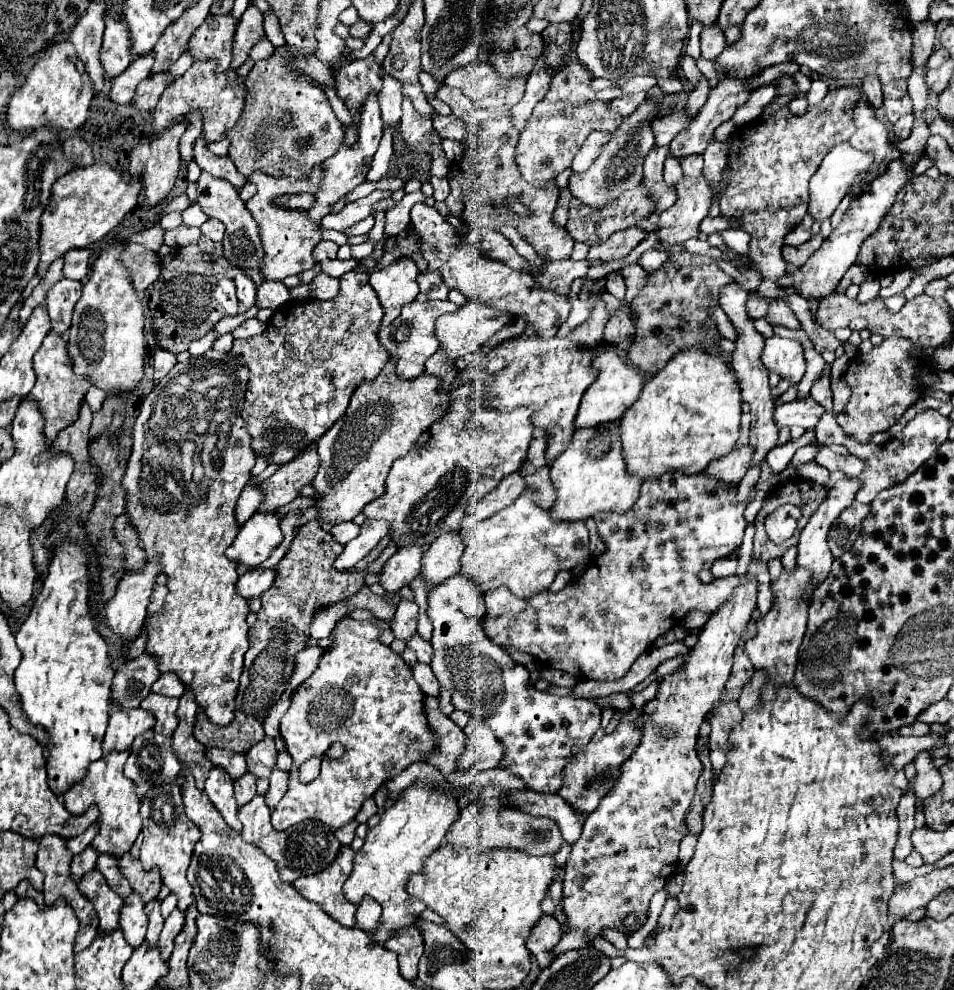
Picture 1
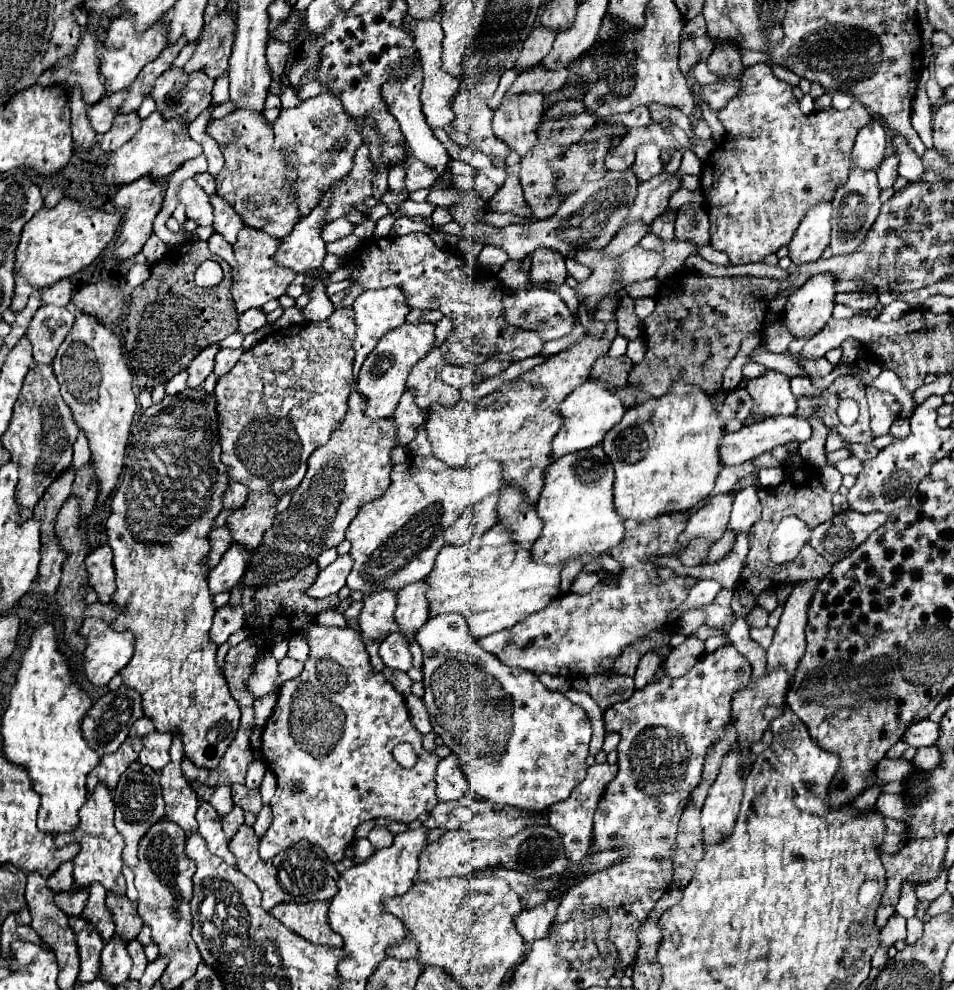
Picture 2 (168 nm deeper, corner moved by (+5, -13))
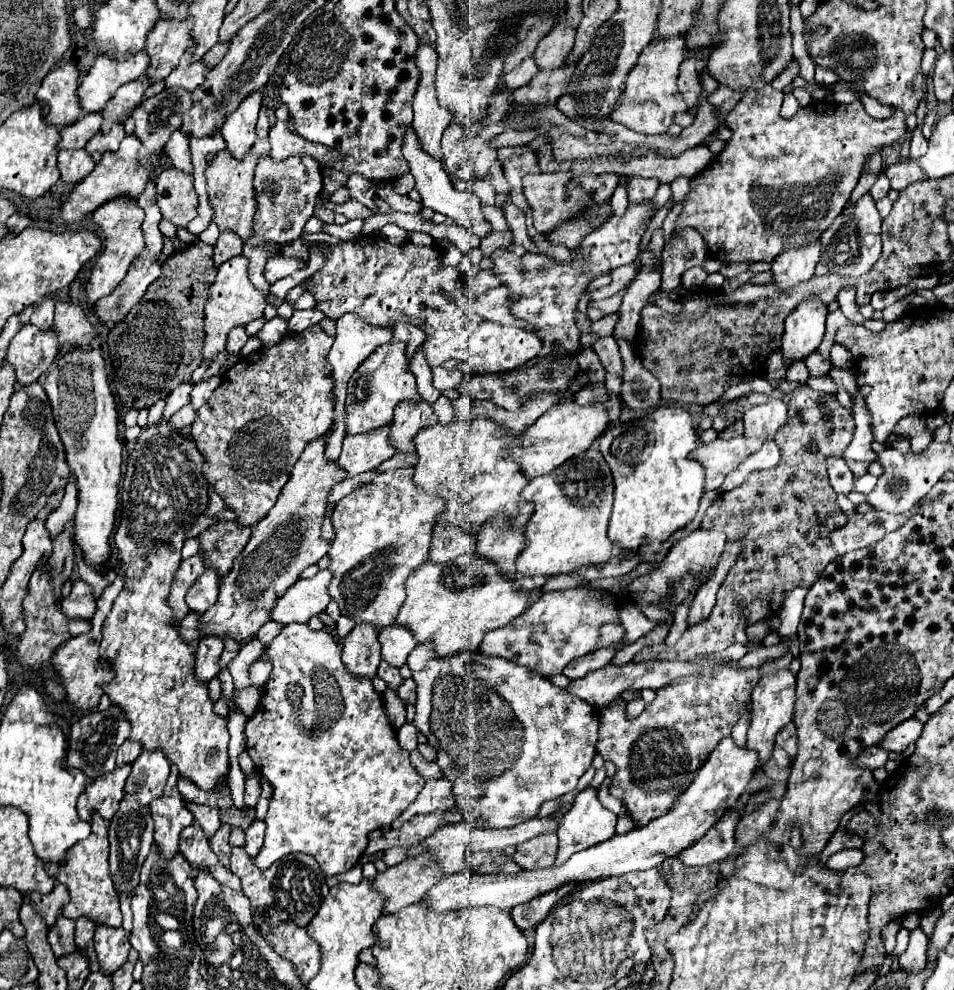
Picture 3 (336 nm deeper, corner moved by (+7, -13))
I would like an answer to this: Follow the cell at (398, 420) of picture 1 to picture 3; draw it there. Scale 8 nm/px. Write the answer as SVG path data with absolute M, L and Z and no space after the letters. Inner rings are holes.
M323 436L307 444L303 456L293 466L275 506L253 528L251 538L243 552L235 558L231 572L223 576L217 604L199 616L199 640L215 636L221 640L233 638L237 644L241 644L245 638L257 634L257 630L269 620L271 604L275 604L275 600L283 596L289 586L293 586L303 568L327 554L331 542L319 538L321 522L329 516L325 498L337 482L343 482L343 478L345 472L337 468L337 464L327 464L323 460Z

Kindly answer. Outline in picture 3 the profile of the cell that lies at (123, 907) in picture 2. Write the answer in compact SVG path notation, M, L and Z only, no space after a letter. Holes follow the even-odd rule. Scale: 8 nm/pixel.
M95 928L95 952L99 960L99 970L103 974L113 974L127 962L131 950L129 932L123 928Z

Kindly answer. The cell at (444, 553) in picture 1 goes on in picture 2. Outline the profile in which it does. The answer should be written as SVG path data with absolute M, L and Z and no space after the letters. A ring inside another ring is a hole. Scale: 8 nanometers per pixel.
M419 580L407 584L397 592L397 624L403 636L417 634L417 630L429 618L429 600L427 600L429 584L427 580Z

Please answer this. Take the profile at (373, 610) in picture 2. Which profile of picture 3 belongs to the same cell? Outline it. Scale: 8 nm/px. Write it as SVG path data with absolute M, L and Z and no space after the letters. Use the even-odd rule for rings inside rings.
M359 624L359 628L353 628L343 642L341 660L349 674L373 680L381 662L377 632L371 632L367 624Z

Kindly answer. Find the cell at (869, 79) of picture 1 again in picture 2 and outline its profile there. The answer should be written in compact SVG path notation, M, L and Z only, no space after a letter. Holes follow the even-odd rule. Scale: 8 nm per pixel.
M871 118L867 126L863 126L857 134L855 146L853 146L853 158L857 166L869 170L879 168L885 152L885 130L883 124L877 118Z

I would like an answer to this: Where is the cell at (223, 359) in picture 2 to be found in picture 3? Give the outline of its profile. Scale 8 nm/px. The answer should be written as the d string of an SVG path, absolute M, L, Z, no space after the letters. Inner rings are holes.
M213 376L211 380L199 382L199 384L193 386L193 390L191 390L191 402L189 404L193 406L195 412L207 402L207 398L213 394L213 390L219 386L219 382L221 382L221 378L219 376Z

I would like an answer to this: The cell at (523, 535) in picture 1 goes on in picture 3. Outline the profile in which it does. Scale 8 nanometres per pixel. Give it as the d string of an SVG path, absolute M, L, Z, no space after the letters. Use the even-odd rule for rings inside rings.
M477 554L467 556L465 562L463 562L463 556L459 556L447 564L423 564L405 580L407 598L395 622L411 630L417 644L433 642L433 652L437 656L453 656L463 650L477 652L487 632L507 626L513 618L525 612L531 592L517 592L513 590L513 584L515 580L507 580L505 576L501 576L495 564L491 564L491 560L483 560Z

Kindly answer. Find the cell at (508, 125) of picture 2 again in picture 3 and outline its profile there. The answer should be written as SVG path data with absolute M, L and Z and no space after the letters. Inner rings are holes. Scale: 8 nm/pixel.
M511 146L511 148L501 148L497 152L499 162L503 164L503 172L505 178L511 184L511 202L525 212L525 216L531 216L531 208L523 196L523 186L521 186L521 178L525 174L539 174L539 166L537 166L537 156L531 148L527 146Z

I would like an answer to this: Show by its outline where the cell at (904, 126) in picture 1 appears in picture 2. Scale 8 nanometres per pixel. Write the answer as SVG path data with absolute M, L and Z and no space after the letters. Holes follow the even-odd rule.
M893 152L889 158L885 158L877 170L879 176L879 186L885 190L889 186L893 186L893 182L897 180L897 166L899 166L899 154Z

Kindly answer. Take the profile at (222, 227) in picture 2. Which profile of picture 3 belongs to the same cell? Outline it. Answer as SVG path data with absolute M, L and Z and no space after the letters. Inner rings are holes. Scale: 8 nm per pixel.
M221 232L219 242L215 246L213 262L215 266L221 266L223 262L227 262L233 256L239 256L241 252L243 252L243 240L239 240L239 236L235 236L233 232Z

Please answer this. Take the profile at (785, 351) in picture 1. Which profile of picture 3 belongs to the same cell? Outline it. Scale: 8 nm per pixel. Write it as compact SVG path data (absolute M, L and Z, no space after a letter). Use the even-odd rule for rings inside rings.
M769 398L765 404L759 404L745 412L743 424L745 424L745 436L747 438L759 438L773 440L779 428L783 428L787 422L787 406L783 400Z

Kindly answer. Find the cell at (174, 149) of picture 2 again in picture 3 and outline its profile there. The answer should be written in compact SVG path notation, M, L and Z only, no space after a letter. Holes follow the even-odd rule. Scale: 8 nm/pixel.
M125 136L115 152L105 152L103 158L95 164L95 170L89 176L85 176L79 184L75 184L75 188L71 190L69 198L61 208L61 222L63 224L79 222L95 208L103 206L107 200L115 200L119 196L137 198L143 192L147 178L151 176L151 172L143 172L143 168L139 168L139 162L135 160L135 154L139 152L137 148L139 148L139 140L135 140L135 136Z

